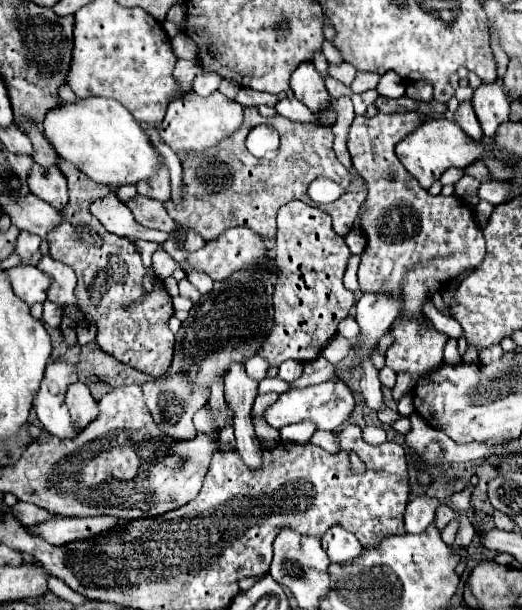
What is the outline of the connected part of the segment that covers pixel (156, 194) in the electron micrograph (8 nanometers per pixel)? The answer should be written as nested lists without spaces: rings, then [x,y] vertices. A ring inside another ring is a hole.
[[[161,167],[161,173],[157,179],[153,181],[141,181],[141,185],[137,187],[137,193],[143,197],[151,197],[157,199],[161,203],[167,203],[171,197],[171,185],[169,185],[169,171],[167,167]]]

